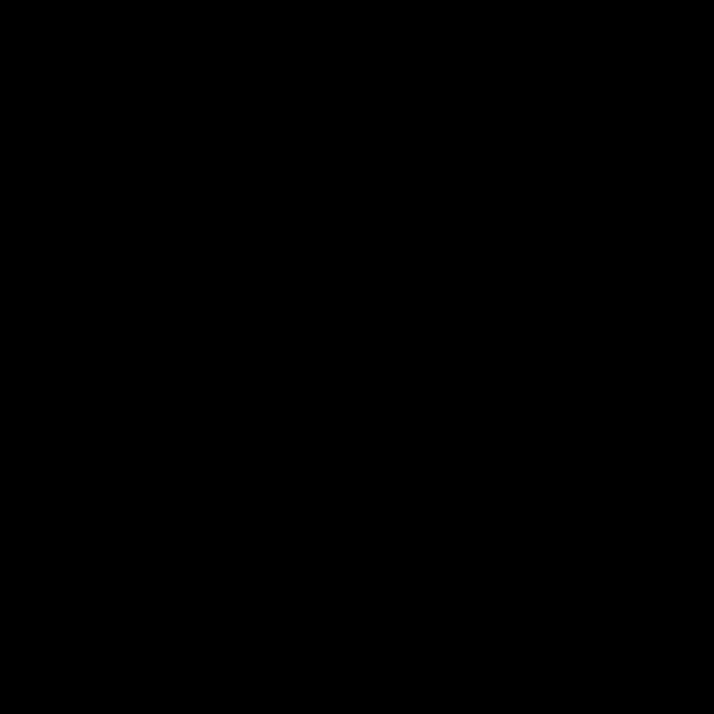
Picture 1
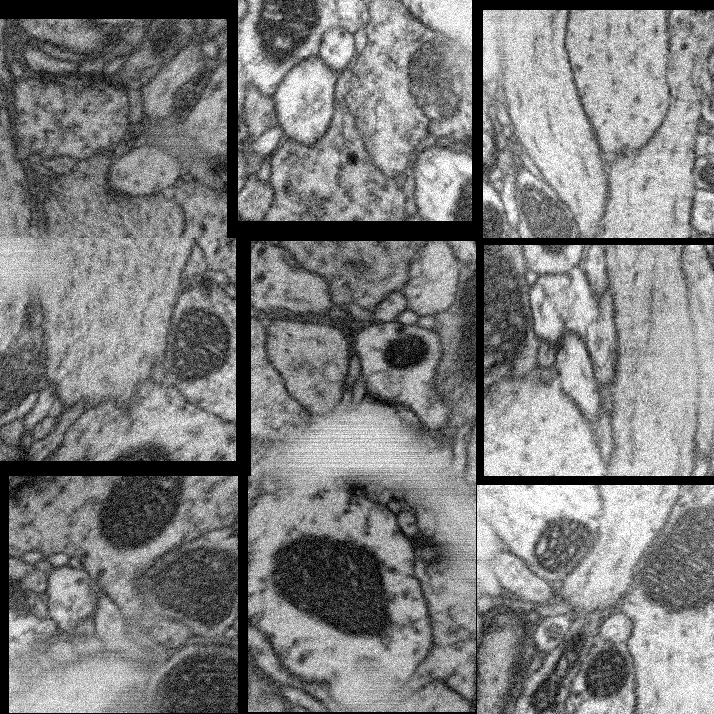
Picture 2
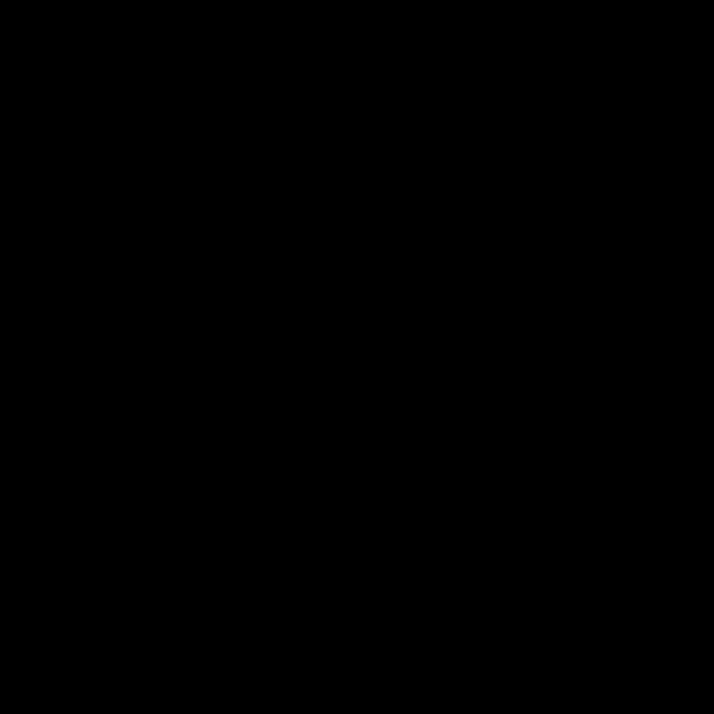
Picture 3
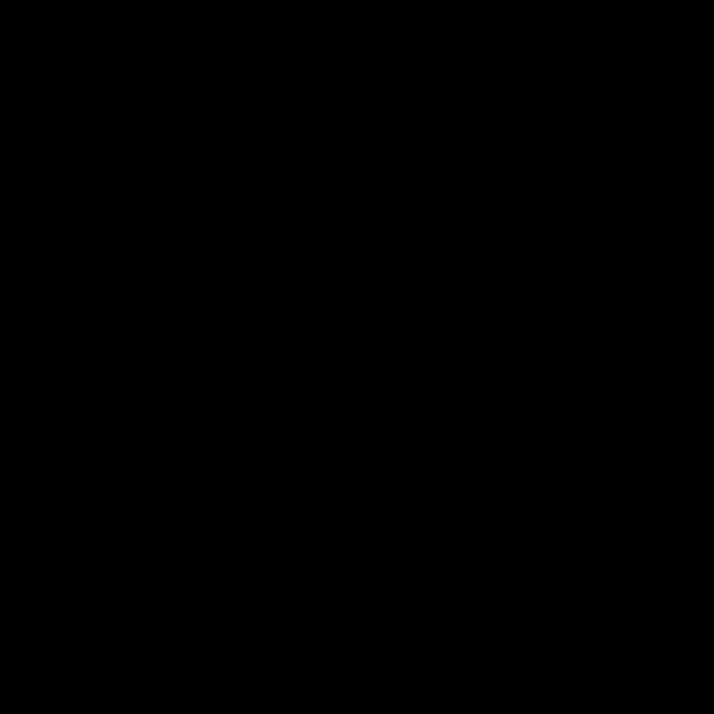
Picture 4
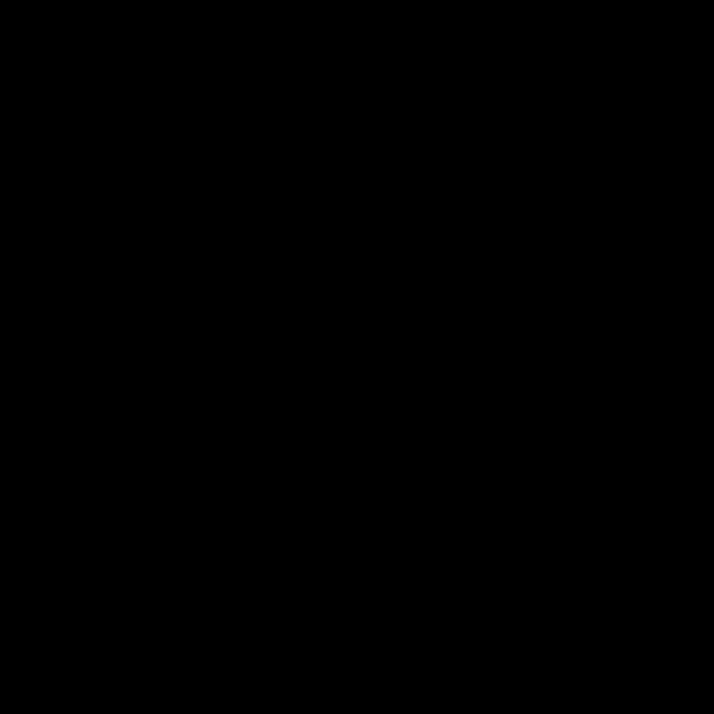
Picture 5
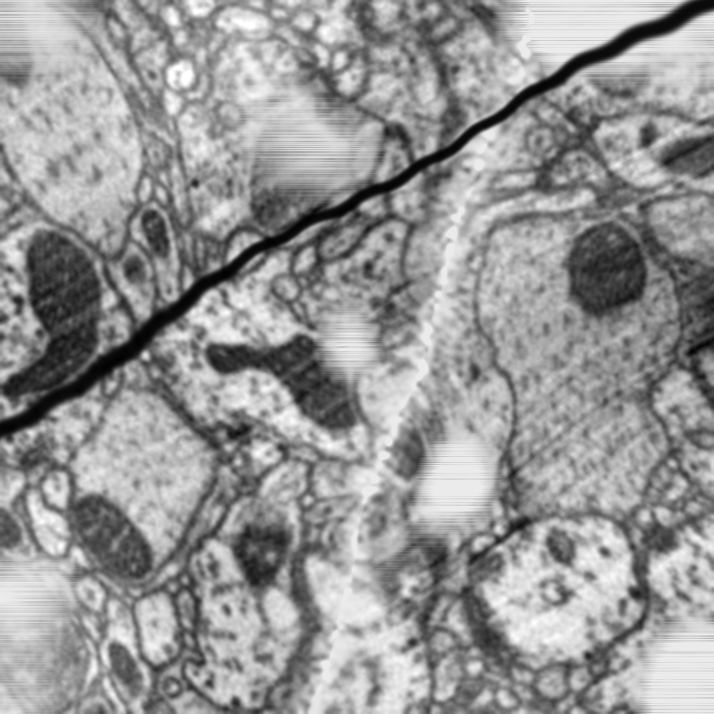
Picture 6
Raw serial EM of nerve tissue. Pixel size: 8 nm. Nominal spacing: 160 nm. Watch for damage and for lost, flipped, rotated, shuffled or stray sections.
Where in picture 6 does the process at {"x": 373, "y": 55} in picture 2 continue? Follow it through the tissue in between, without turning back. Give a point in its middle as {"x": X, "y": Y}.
{"x": 272, "y": 173}

